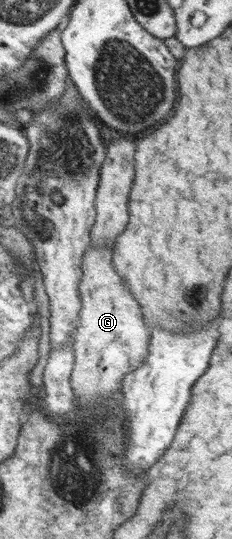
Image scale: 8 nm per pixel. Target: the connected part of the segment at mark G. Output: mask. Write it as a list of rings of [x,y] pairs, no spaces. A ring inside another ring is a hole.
[[[90,245],[84,252],[82,265],[82,279],[80,279],[79,292],[82,303],[79,312],[79,324],[73,335],[74,366],[70,382],[74,394],[82,406],[100,404],[112,396],[112,392],[122,384],[122,378],[136,370],[148,356],[148,328],[142,318],[142,310],[138,302],[132,298],[124,278],[118,276],[114,270],[113,251],[110,247],[95,247]]]

